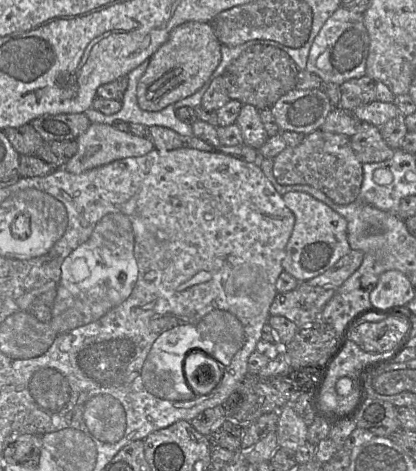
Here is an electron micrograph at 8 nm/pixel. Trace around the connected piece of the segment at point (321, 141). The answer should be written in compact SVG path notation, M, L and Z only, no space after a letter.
M320 129L306 135L298 146L287 146L276 155L273 158L273 175L281 185L306 184L318 189L339 205L354 202L363 182L362 163L353 151L350 137Z

